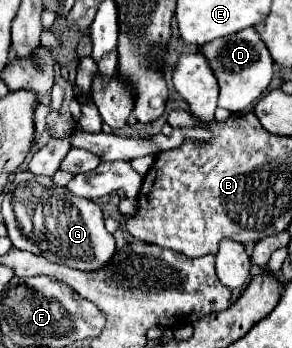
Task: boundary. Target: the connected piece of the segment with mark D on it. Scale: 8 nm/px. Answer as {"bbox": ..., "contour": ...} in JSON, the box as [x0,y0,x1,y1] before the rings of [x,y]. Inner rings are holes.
{"bbox":[201,29,273,115],"contour":[[[245,29],[245,31],[229,35],[229,37],[209,41],[201,47],[201,53],[207,57],[209,67],[213,69],[213,73],[217,77],[219,107],[227,109],[233,115],[239,115],[249,105],[257,103],[271,83],[273,59],[271,59],[265,43],[261,41],[261,37],[257,35],[255,29]]]}

